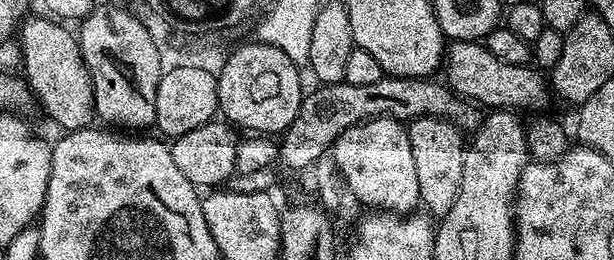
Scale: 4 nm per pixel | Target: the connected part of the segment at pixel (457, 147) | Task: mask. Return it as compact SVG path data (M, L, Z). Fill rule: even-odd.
M419 116L408 120L407 130L411 141L411 157L415 157L415 173L419 176L420 206L430 216L443 217L451 205L455 205L455 197L459 193L466 140L461 140L462 132L456 126L435 116Z

